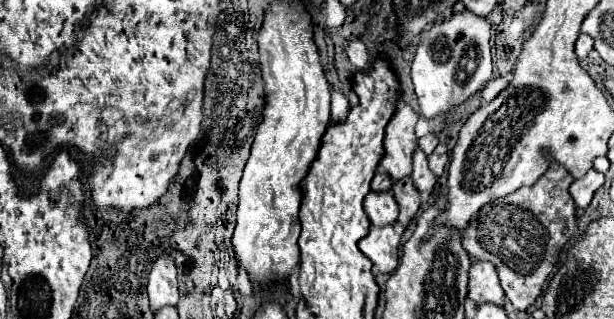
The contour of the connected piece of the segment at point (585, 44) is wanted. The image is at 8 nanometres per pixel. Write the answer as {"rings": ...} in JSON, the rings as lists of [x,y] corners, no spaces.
{"rings":[[[581,35],[579,39],[577,39],[577,43],[575,43],[575,53],[577,53],[577,57],[579,59],[583,59],[583,57],[587,57],[587,53],[593,49],[593,39],[589,37],[589,35]]]}

